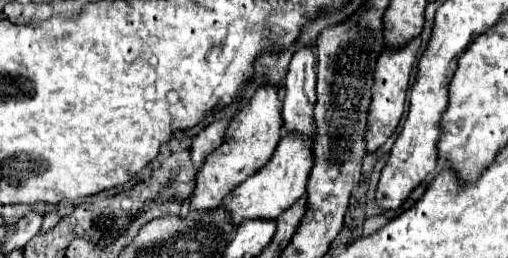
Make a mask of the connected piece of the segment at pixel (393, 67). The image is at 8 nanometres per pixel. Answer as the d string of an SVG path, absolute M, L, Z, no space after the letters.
M421 38L411 40L405 48L401 48L399 52L393 52L389 48L385 48L385 52L377 58L377 66L375 66L375 84L373 84L373 94L371 94L371 104L369 104L369 126L367 126L367 134L365 134L365 150L367 154L379 150L387 138L395 132L403 110L405 110L405 96L407 96L407 86L409 86L409 78L411 78L411 68L417 60L417 50L419 50Z

